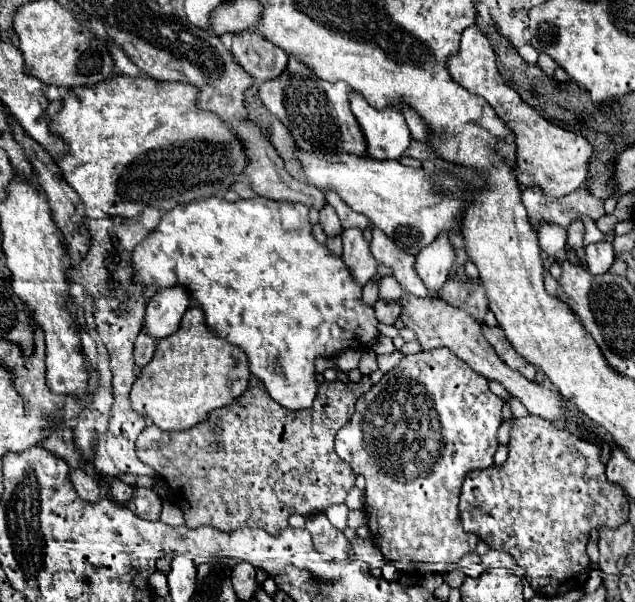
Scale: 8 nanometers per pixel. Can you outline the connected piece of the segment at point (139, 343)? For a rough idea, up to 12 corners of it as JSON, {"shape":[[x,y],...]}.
{"shape":[[140,332],[136,338],[134,360],[146,366],[154,354],[156,338]]}

